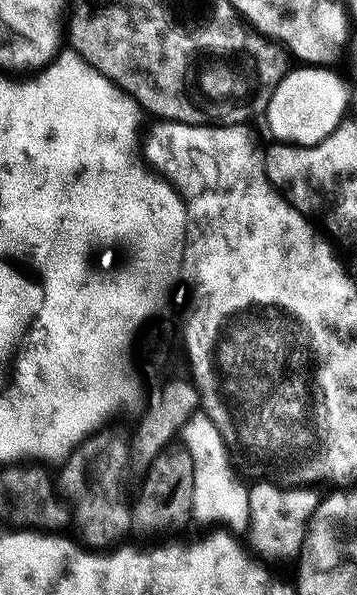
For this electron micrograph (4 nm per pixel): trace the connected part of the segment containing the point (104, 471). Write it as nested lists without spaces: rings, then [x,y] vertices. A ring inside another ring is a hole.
[[[100,430],[83,444],[79,444],[61,465],[62,473],[56,476],[56,492],[63,501],[82,500],[82,504],[70,504],[68,511],[72,528],[78,531],[77,539],[90,550],[110,550],[121,545],[132,528],[132,508],[129,503],[117,504],[118,487],[122,484],[122,471],[130,462],[130,446],[127,439],[116,432]]]

